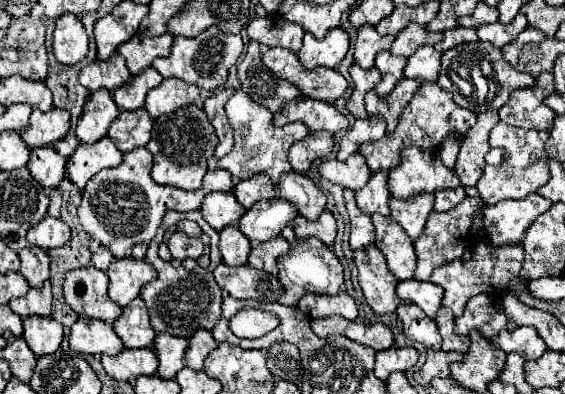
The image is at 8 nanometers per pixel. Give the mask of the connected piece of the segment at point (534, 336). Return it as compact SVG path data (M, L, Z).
M519 326L517 330L501 330L501 334L497 334L493 338L493 342L503 350L503 352L517 352L521 354L525 360L537 360L541 358L541 354L547 350L543 338L537 334L535 328L523 328Z

